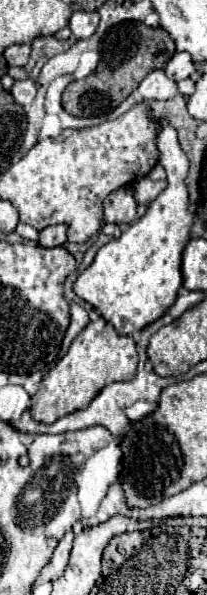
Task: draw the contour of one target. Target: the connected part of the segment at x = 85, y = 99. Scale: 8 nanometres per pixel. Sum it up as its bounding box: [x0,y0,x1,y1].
[63,21,175,117]

